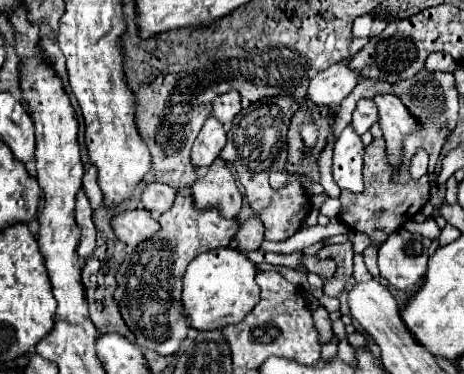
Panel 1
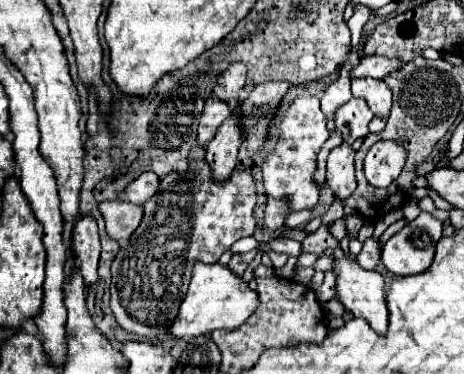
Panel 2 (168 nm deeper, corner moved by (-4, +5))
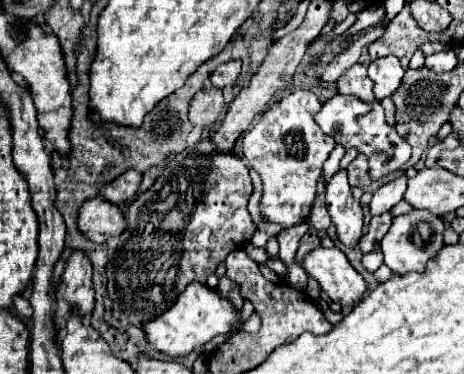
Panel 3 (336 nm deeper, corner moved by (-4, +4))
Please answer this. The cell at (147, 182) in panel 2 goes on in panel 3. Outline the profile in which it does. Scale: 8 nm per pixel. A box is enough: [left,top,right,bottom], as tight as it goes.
[101,169,141,205]

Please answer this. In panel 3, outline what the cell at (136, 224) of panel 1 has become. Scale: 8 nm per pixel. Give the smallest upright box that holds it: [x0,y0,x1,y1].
[77,197,125,243]

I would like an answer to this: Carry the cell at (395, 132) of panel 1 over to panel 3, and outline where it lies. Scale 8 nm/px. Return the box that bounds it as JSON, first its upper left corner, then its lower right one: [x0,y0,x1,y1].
[337,63,373,101]

